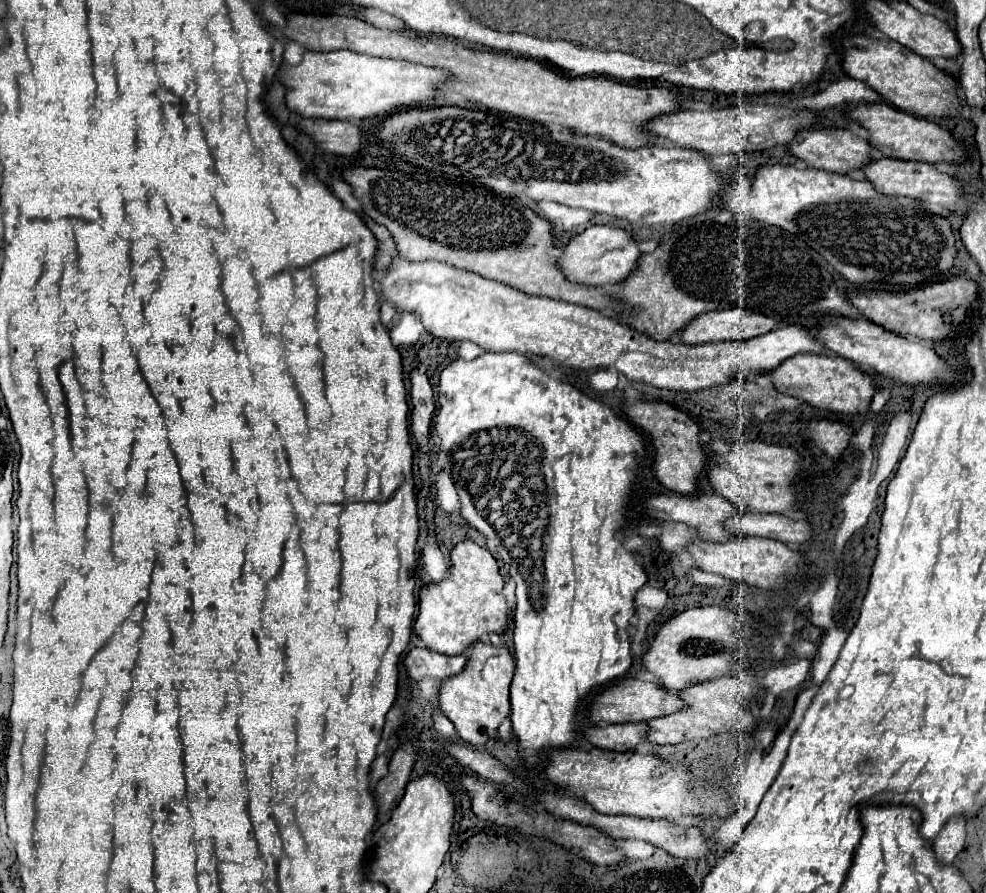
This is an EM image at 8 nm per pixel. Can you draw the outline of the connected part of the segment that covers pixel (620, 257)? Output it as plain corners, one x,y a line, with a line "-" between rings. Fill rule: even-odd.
592,225
570,239
570,243
564,247
562,257
558,259
558,269
568,281
590,287
604,287
622,283
630,275
630,271
634,271
638,257
638,245
626,231
610,225

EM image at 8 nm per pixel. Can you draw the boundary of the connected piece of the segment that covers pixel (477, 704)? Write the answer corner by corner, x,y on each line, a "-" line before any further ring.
476,641
468,649
466,667
440,685
440,709
454,723
458,735
474,745
482,747
496,737
498,725
510,715
510,683
514,677
514,661
508,649
494,647
490,643

